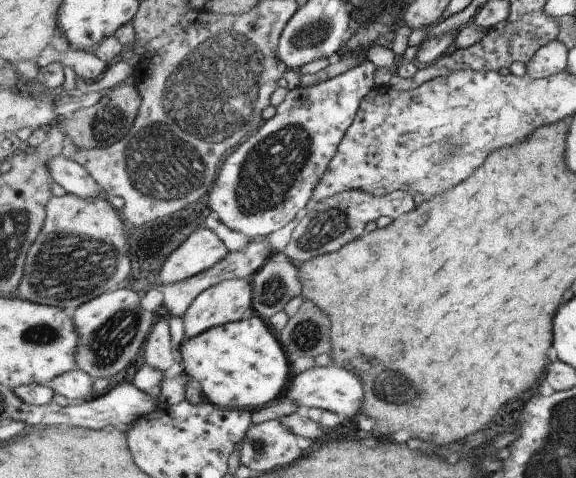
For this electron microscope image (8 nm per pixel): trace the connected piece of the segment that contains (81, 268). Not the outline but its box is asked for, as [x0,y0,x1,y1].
[17,191,131,313]

